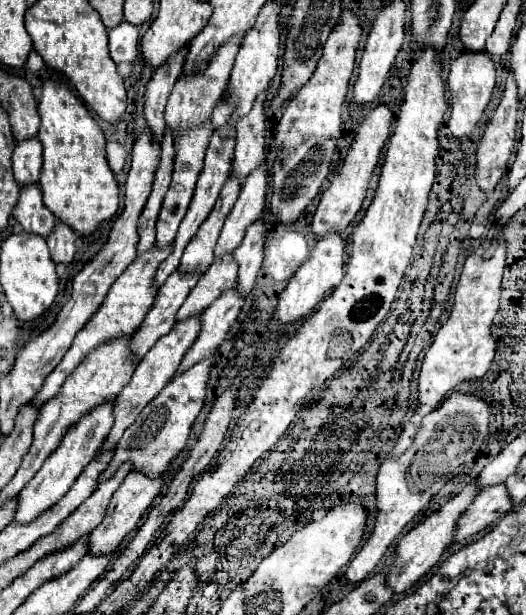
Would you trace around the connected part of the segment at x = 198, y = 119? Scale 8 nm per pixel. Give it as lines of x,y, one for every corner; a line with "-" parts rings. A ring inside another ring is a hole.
230,39
228,43
224,43
224,47
220,47
220,51
210,59
208,69
202,75
192,75
192,77
184,77
178,79
170,97
168,97
168,105
166,105
166,123
170,129
174,129
174,169
172,169
172,183
170,189
164,197
158,221
156,221
156,243
154,247
166,247
174,241
178,225
190,205
194,187
196,187
196,179
202,171
204,165
204,155
212,137
212,111
218,103
218,99
222,97
222,93
226,91
226,83
230,77
230,71
234,67
234,59
236,53
240,49
240,39

